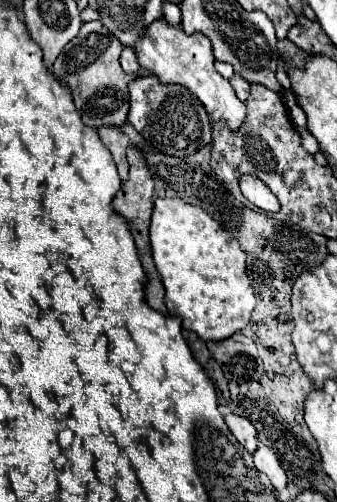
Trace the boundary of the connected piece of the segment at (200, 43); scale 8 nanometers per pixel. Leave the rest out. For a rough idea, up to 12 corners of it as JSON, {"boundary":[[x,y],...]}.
{"boundary":[[165,19],[135,43],[139,65],[203,101],[211,121],[243,125],[245,103],[217,73],[201,33]]}

